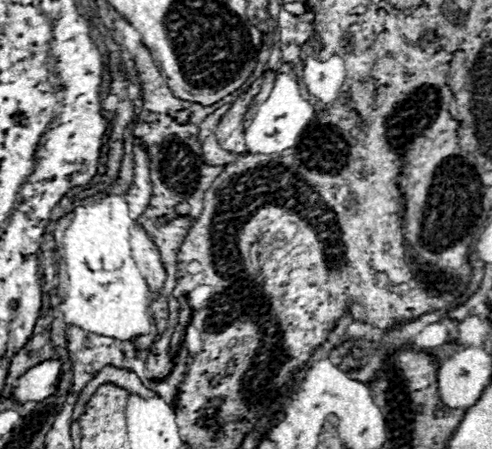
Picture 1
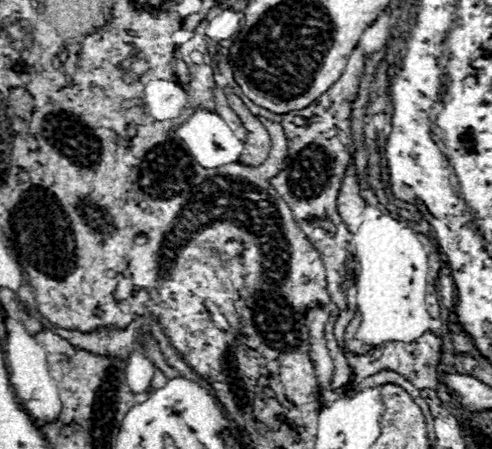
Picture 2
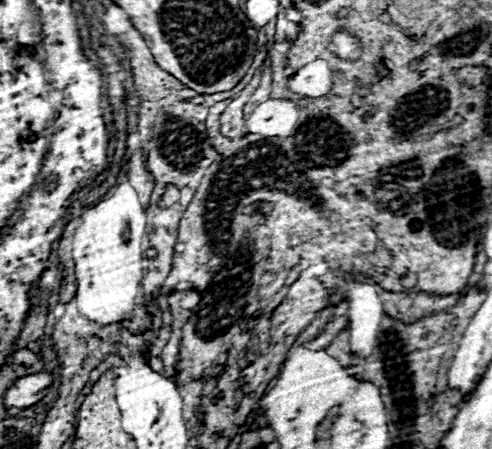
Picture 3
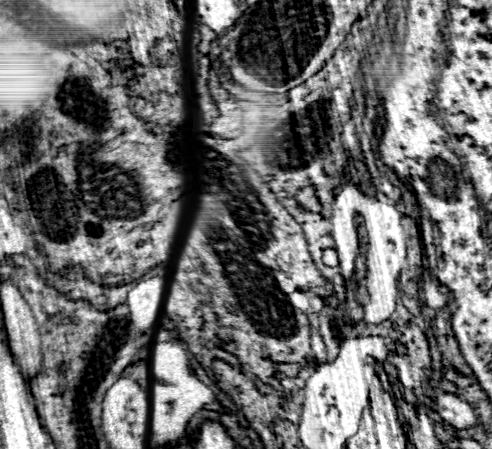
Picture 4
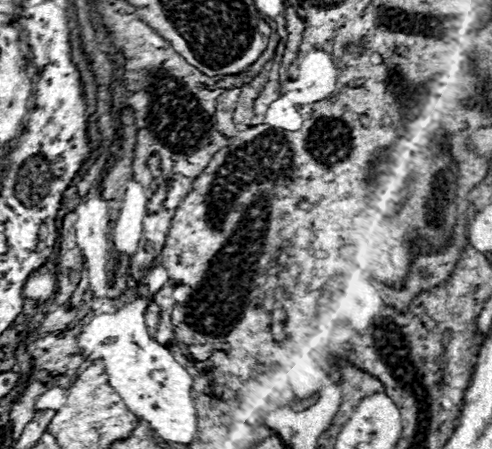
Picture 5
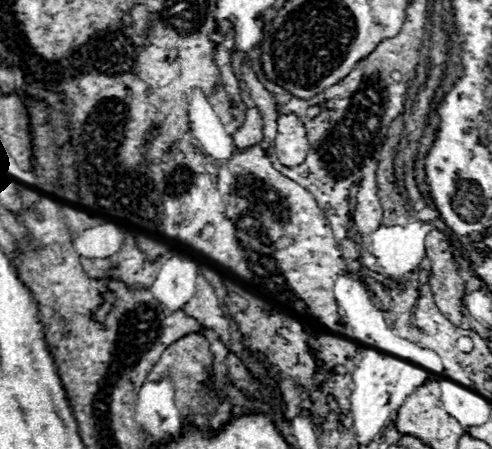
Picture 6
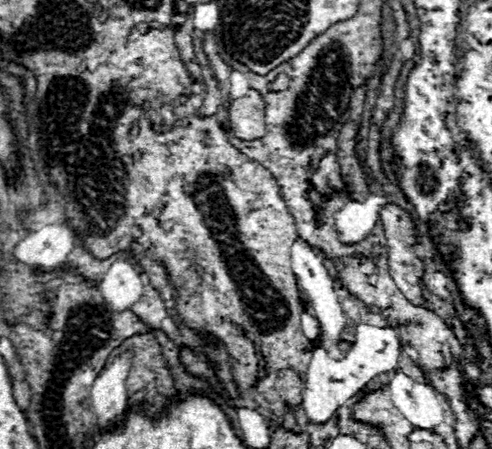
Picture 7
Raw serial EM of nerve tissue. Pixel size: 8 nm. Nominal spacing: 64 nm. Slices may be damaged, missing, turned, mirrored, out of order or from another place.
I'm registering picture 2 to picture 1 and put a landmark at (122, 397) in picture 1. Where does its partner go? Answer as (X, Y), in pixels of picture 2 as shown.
(374, 406)

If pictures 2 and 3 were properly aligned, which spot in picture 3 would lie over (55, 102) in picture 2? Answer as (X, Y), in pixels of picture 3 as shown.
(433, 79)

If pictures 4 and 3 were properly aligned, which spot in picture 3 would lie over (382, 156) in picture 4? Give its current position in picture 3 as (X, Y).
(103, 155)

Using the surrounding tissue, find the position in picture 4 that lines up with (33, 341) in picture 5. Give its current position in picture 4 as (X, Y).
(436, 364)

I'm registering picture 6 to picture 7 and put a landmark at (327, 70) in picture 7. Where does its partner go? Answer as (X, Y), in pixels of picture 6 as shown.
(372, 89)

